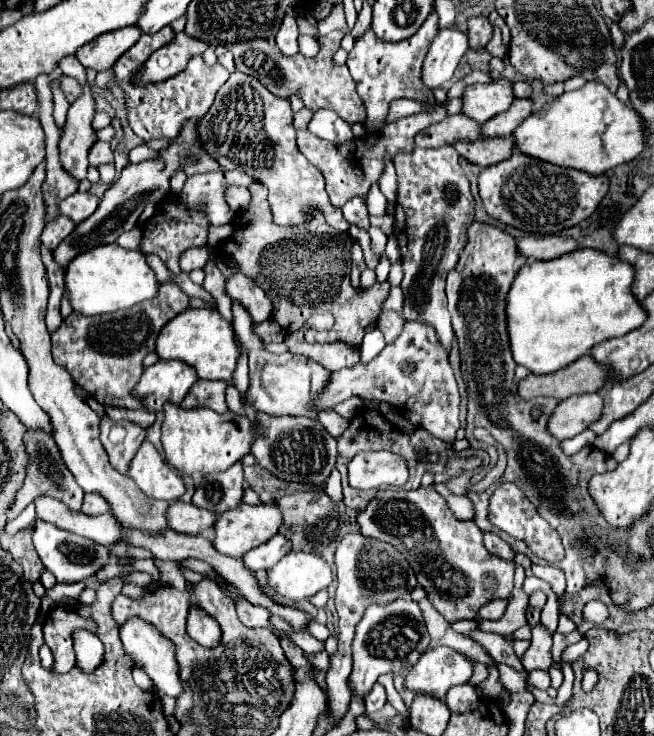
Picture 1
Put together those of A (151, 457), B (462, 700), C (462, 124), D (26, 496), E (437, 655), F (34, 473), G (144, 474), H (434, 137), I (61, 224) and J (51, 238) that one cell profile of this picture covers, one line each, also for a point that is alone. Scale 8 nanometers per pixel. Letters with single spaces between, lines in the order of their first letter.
A G
B
C H
D F
E
I J

